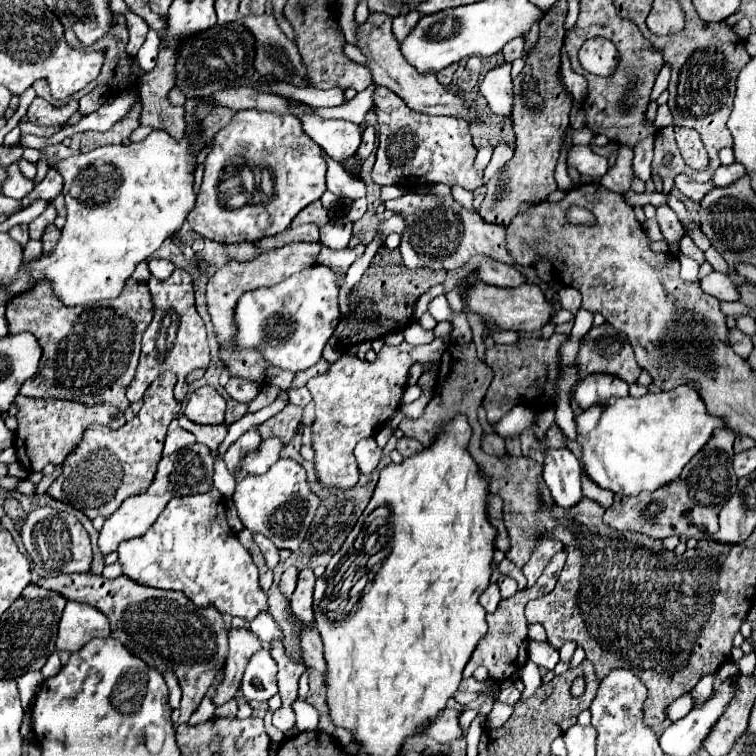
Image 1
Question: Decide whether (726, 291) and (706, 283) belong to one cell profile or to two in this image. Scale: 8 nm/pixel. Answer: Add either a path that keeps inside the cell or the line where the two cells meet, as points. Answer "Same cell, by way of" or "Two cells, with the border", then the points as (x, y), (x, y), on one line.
Same cell, by way of (716, 285)

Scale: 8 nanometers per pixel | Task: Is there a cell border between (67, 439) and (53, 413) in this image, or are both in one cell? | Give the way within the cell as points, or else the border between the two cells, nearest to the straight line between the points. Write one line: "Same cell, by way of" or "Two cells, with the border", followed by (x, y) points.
Same cell, by way of (59, 425)

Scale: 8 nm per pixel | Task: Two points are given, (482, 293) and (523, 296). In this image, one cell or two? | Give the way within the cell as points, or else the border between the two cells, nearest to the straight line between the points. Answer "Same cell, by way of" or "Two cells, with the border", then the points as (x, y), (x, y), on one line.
Same cell, by way of (503, 295)

